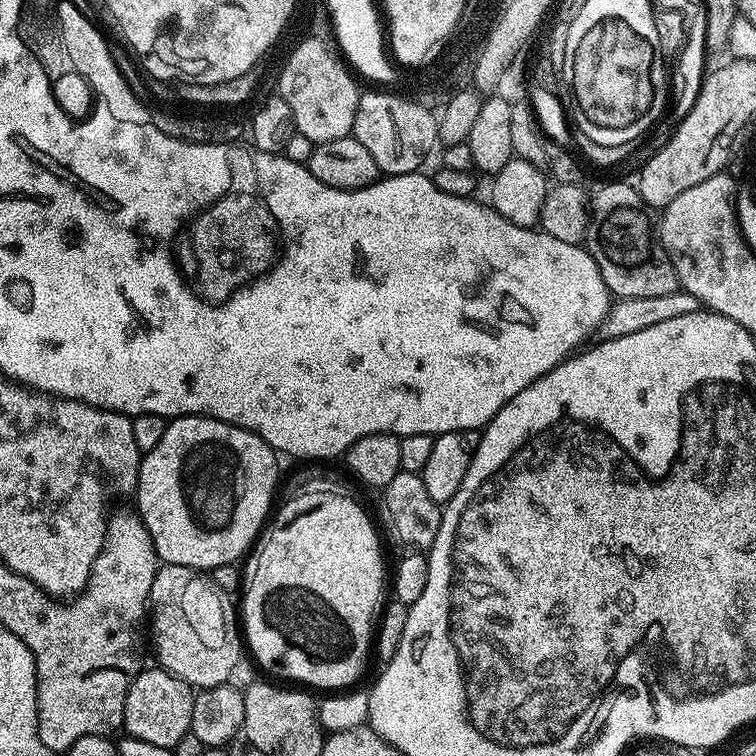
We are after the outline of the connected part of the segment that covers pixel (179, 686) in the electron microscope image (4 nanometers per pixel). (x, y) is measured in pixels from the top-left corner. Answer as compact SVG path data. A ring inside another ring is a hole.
M159 666L145 667L136 676L136 680L130 686L126 694L126 710L124 711L123 731L133 740L150 742L150 746L162 746L163 748L175 748L178 738L182 738L192 730L192 715L194 714L194 702L196 697L191 684L182 682L174 674L164 671Z

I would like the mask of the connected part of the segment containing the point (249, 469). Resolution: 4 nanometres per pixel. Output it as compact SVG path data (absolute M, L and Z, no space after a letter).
M209 416L169 419L166 434L162 434L158 446L143 453L134 493L135 511L154 542L157 561L197 570L237 563L239 556L243 557L255 544L273 511L272 495L280 476L276 459L276 449L245 428Z

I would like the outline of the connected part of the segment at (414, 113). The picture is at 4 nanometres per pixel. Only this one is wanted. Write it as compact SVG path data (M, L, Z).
M388 90L361 91L358 110L354 114L352 135L378 162L381 173L401 176L407 172L421 171L424 159L432 147L437 147L437 117L432 110L416 108L404 94L391 96Z

